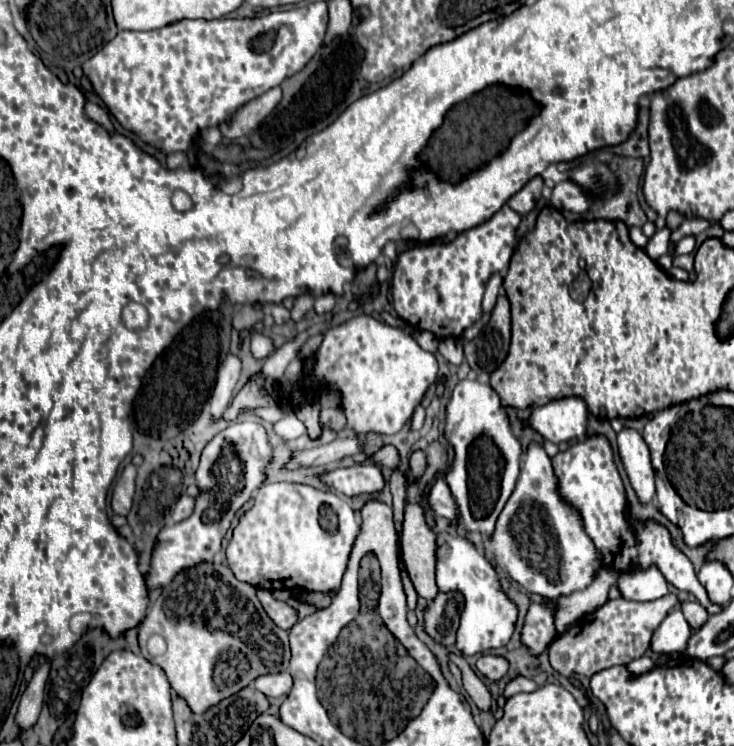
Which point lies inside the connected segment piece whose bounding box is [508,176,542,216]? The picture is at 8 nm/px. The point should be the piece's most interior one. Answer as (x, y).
(525, 200)

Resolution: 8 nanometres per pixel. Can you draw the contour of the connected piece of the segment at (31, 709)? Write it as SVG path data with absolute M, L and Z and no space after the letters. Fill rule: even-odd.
M46 660L40 668L36 668L28 688L22 694L20 706L18 706L18 714L16 714L16 724L20 730L28 730L36 724L40 708L42 708L42 696L44 696L44 686L48 680L48 672L50 672L50 660Z

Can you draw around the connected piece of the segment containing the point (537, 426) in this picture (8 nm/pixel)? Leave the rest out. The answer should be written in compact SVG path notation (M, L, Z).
M570 396L552 400L546 406L534 408L530 426L542 434L542 438L560 444L586 434L588 408L582 398Z

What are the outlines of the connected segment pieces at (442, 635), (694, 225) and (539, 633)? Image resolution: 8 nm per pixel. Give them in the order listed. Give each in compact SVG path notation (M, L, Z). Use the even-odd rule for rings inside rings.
M438 592L438 596L432 602L428 602L424 610L426 634L442 646L452 646L456 642L456 628L462 606L464 598L460 596L460 592L458 594Z
M686 218L686 220L680 224L680 228L670 234L670 242L676 244L676 242L682 240L684 236L696 236L696 234L700 234L702 230L706 230L708 226L710 226L710 224L708 224L706 220L688 220L688 218Z
M530 604L524 628L522 642L532 654L544 652L556 636L554 628L554 608L552 604Z

